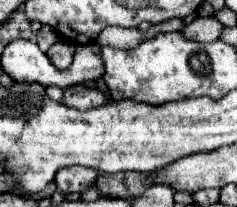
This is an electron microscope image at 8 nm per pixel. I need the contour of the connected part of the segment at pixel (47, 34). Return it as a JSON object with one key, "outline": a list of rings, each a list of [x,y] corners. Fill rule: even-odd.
{"outline":[[[41,26],[39,34],[41,34],[41,50],[43,52],[47,52],[59,40],[59,34],[51,26]]]}

